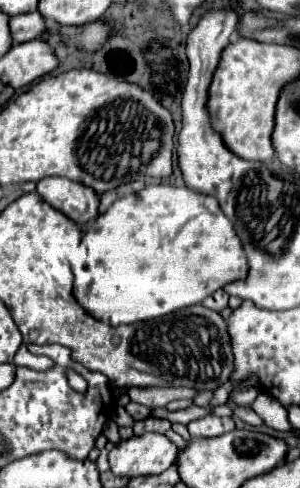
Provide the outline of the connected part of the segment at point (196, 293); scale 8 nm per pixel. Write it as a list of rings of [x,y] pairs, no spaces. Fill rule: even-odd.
[[[147,185],[139,193],[129,193],[113,201],[83,233],[81,245],[87,251],[85,271],[73,269],[73,295],[85,311],[113,327],[157,319],[179,311],[181,307],[197,305],[225,283],[243,279],[247,273],[241,241],[237,239],[231,221],[221,213],[217,199],[189,187]]]

